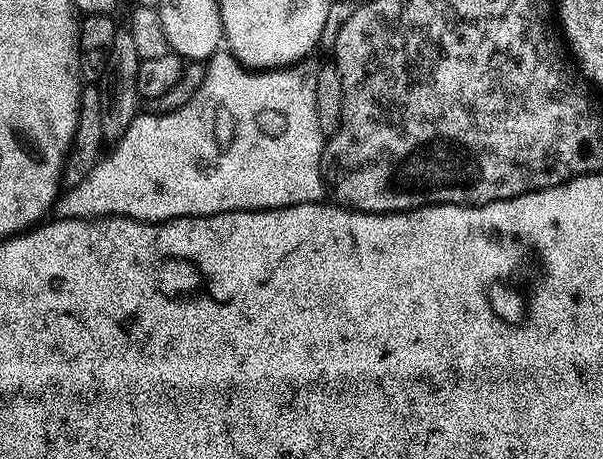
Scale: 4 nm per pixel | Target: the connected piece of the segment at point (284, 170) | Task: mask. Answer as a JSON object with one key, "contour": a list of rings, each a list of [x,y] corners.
{"contour":[[[219,51],[211,55],[205,62],[206,74],[201,74],[196,95],[171,113],[139,112],[138,116],[124,131],[120,140],[113,142],[110,157],[103,156],[94,165],[90,174],[78,185],[69,186],[56,202],[56,213],[59,218],[80,219],[89,221],[92,217],[130,217],[134,221],[161,223],[177,217],[207,217],[217,213],[232,211],[248,211],[249,209],[283,209],[289,205],[303,205],[313,201],[322,201],[324,197],[324,170],[322,167],[322,151],[324,138],[320,131],[320,123],[316,123],[316,79],[318,69],[310,63],[299,63],[285,69],[269,71],[251,71],[234,58],[229,51]]]}

